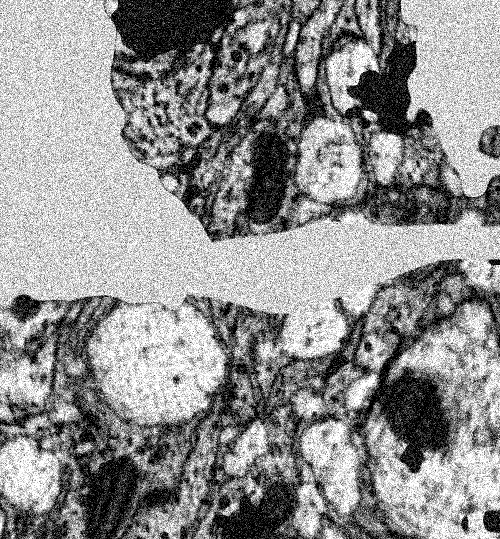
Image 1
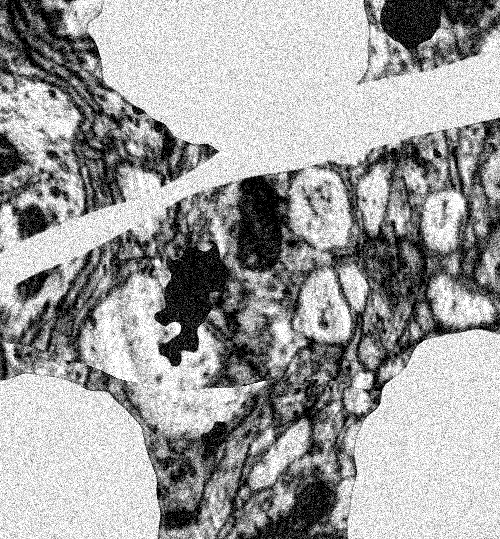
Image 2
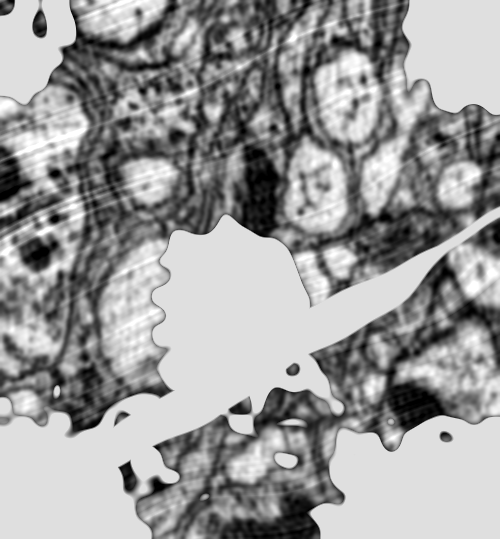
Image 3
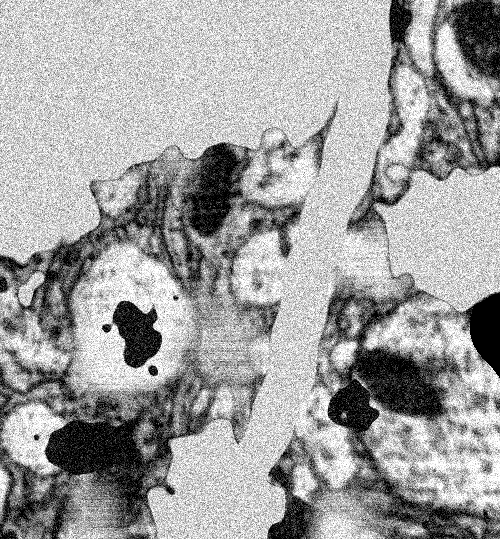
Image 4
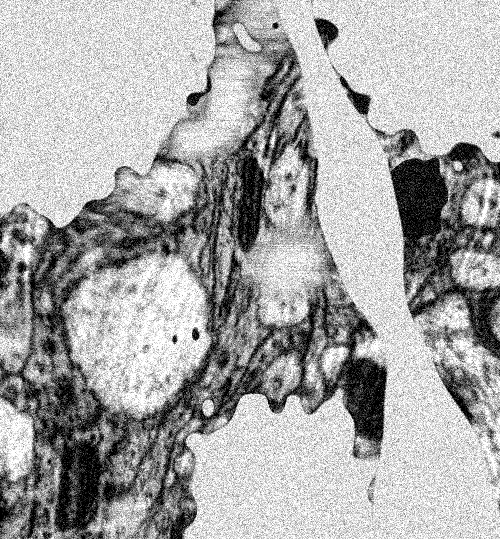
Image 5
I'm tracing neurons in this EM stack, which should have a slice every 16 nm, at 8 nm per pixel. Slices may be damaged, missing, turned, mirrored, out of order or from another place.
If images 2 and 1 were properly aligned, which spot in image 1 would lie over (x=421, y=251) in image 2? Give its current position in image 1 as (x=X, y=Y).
(x=443, y=193)

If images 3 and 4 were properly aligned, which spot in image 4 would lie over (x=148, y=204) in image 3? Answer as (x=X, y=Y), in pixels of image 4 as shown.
(x=113, y=212)

